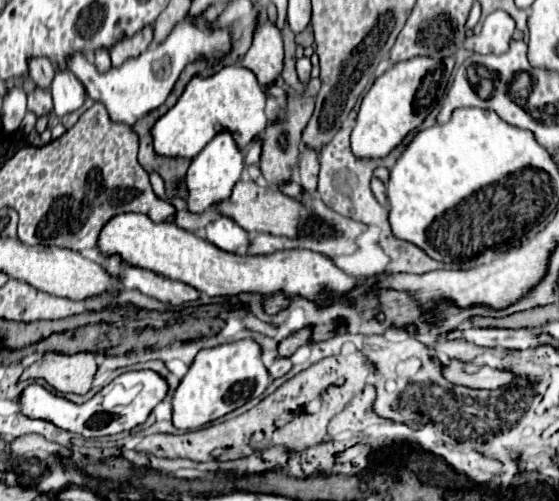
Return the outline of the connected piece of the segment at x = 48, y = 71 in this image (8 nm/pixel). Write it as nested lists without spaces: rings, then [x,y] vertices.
[[[30,58],[28,74],[38,88],[50,88],[50,82],[54,78],[54,66],[52,62],[48,62],[48,58]]]

